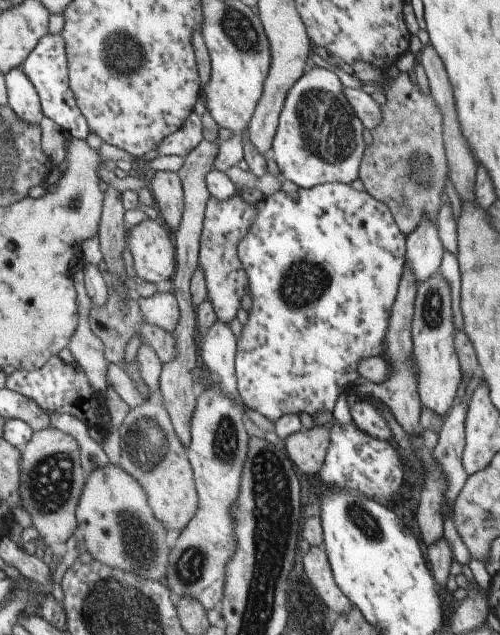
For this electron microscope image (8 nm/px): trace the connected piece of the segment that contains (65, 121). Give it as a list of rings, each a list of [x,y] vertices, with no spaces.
[[[46,32],[38,39],[38,43],[21,63],[20,69],[30,80],[38,94],[43,116],[50,118],[56,125],[59,125],[67,135],[67,138],[85,139],[89,129],[86,120],[78,111],[72,91],[68,87],[68,69],[66,69],[64,42],[60,34],[50,35],[50,33]]]

